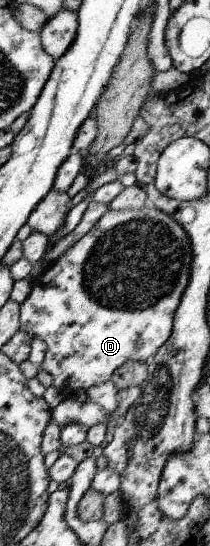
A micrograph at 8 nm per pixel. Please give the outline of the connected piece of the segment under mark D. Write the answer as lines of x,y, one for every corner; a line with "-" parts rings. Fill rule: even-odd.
146,205
141,210
107,211
97,224
87,235
81,237
65,255
61,255
55,263
47,264
40,275
31,280
33,289
29,297
20,305
20,330
31,336
38,337
47,344
45,359
40,365
40,369
51,375
53,385
64,394
65,398
74,397
76,392
106,383
111,380
112,375
130,360
146,362
155,356
161,347
167,343
167,339
173,333
173,321
175,321
175,311
181,303
183,291
189,285
191,279
191,265
193,261
193,251
191,251
191,239
185,229
173,220
167,213
156,209
154,206

